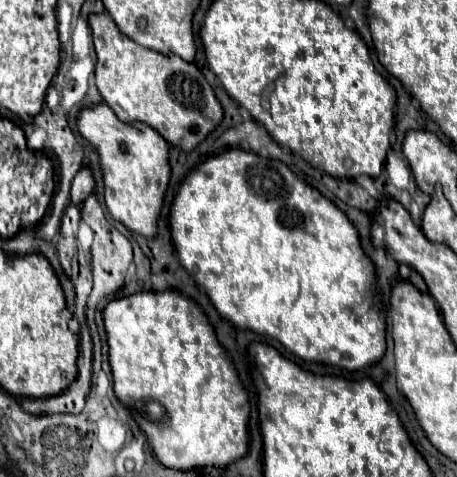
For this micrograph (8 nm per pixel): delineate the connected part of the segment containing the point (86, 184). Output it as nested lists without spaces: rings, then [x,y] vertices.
[[[82,168],[74,180],[72,180],[72,190],[70,190],[70,200],[72,204],[82,204],[94,190],[94,176],[90,168]]]

